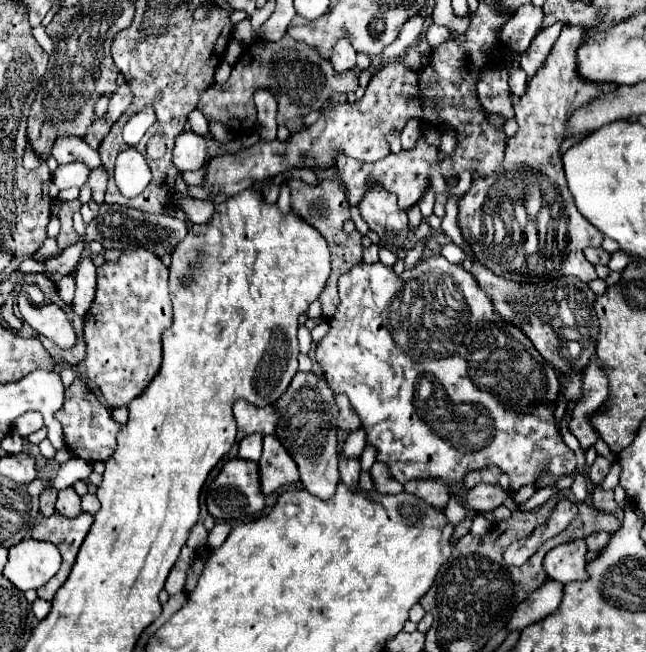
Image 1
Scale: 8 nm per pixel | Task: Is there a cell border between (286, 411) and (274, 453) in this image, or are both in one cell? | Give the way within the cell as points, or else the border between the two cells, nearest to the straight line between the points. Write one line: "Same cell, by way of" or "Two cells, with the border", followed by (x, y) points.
Two cells, with the border (274, 434), (297, 464), (300, 485)

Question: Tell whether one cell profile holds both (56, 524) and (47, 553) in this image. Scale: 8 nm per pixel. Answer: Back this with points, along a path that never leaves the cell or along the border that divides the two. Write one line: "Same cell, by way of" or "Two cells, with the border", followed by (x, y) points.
Two cells, with the border (32, 538), (53, 543), (53, 545), (56, 545), (59, 548), (62, 557), (62, 563), (59, 572), (46, 585), (43, 585), (40, 589), (37, 590)

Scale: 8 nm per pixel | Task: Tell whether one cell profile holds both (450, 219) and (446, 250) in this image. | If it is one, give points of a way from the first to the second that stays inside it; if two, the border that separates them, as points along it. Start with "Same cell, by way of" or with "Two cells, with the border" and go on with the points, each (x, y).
Two cells, with the border (450, 242), (453, 242), (455, 245), (457, 245), (457, 247), (460, 247), (463, 250), (463, 253), (465, 253), (466, 258)

